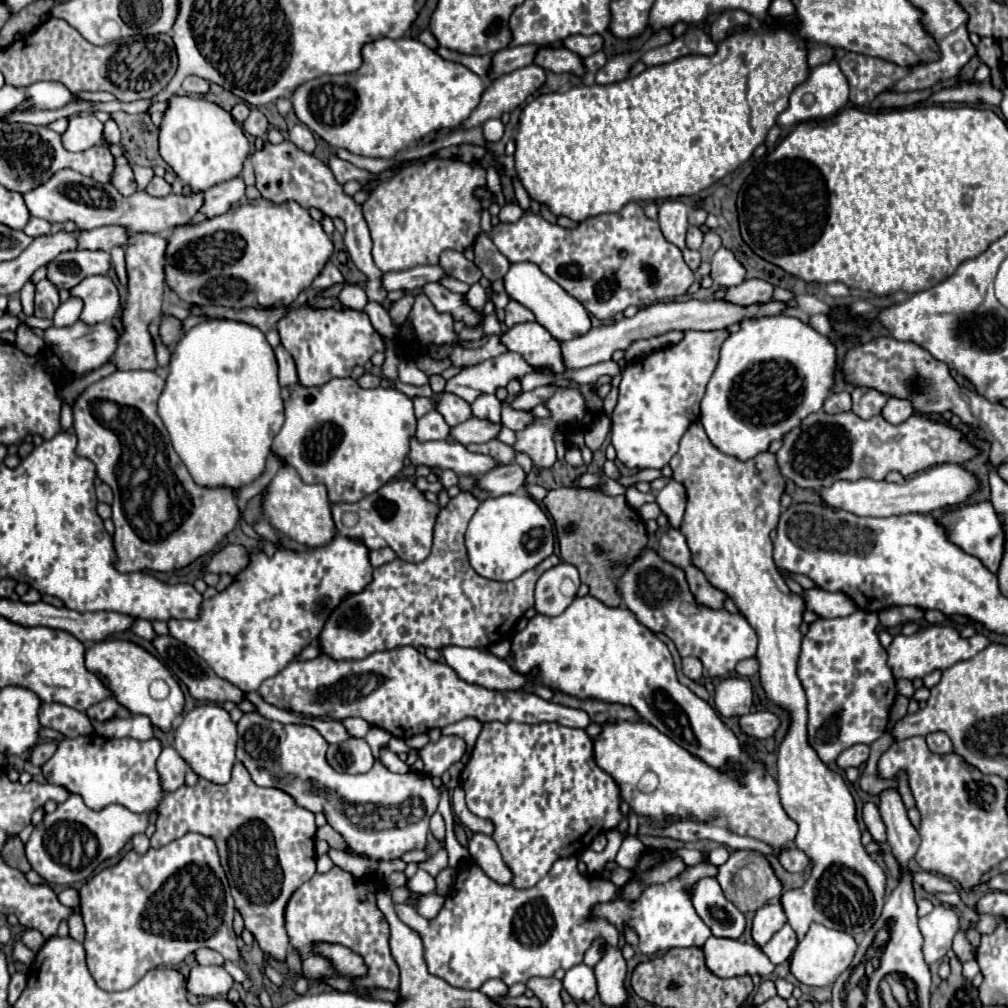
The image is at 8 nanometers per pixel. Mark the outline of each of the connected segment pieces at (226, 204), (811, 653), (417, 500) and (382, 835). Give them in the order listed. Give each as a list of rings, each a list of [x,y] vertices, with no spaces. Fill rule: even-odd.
[[[235,176],[235,180],[225,180],[223,184],[215,184],[215,188],[209,188],[205,192],[205,204],[201,212],[211,218],[227,212],[233,204],[241,202],[245,198],[245,182],[243,176]]]
[[[855,610],[845,618],[817,618],[809,624],[803,636],[803,648],[799,656],[799,680],[807,692],[807,702],[813,702],[813,714],[807,722],[807,740],[825,764],[837,760],[837,756],[853,744],[875,742],[887,726],[889,708],[897,696],[895,678],[887,666],[887,652],[877,638],[877,614]]]
[[[391,480],[383,488],[379,488],[375,494],[355,504],[347,504],[347,502],[333,504],[333,520],[341,536],[359,540],[369,550],[389,546],[405,562],[423,562],[429,556],[437,512],[439,512],[439,506],[431,504],[411,480]],[[347,512],[355,512],[359,516],[355,526],[343,524],[343,514]]]
[[[257,712],[243,714],[237,728],[237,760],[247,768],[257,786],[279,788],[301,808],[313,814],[323,812],[329,826],[347,840],[351,850],[367,854],[371,860],[391,860],[411,850],[425,850],[429,846],[429,818],[437,810],[443,790],[453,790],[459,784],[455,778],[449,778],[447,784],[435,786],[423,774],[395,774],[381,760],[367,774],[339,774],[327,764],[327,742],[315,728],[279,724]]]

